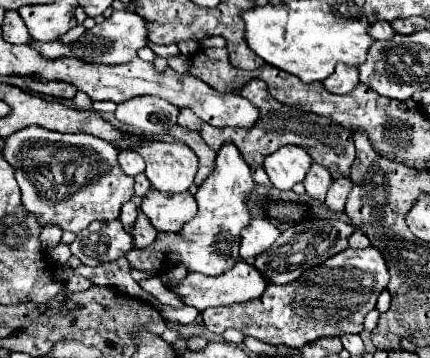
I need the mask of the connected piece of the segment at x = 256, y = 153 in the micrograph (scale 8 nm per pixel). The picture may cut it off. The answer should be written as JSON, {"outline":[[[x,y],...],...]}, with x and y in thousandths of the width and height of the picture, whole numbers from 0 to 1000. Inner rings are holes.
{"outline":[[[584,223],[584,235],[574,235],[551,263],[574,268],[574,279],[584,279],[584,291],[593,291],[602,302],[602,313],[607,313],[602,335],[598,335],[598,346],[588,358],[579,358],[579,363],[565,363],[565,358],[495,358],[495,352],[477,346],[472,335],[463,335],[463,324],[453,324],[435,302],[421,307],[412,346],[463,369],[467,385],[495,419],[509,419],[523,397],[547,402],[579,464],[612,464],[616,436],[635,430],[653,408],[691,402],[691,408],[709,413],[723,430],[728,453],[760,469],[774,497],[807,497],[812,492],[816,458],[826,447],[826,408],[821,408],[821,374],[807,369],[807,358],[793,358],[788,346],[779,346],[779,341],[770,341],[760,330],[737,330],[728,318],[705,318],[705,313],[691,313],[691,307],[681,307],[672,296],[649,291],[644,279],[635,279],[626,268],[621,240],[612,240],[607,223]]]}

